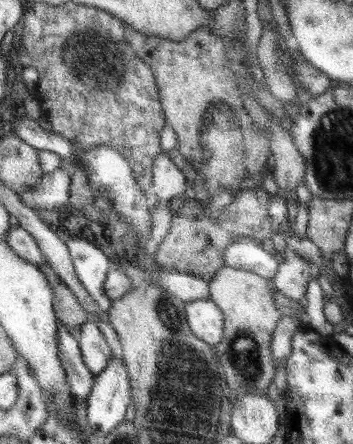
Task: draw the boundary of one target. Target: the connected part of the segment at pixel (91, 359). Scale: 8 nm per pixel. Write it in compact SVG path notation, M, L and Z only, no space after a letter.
M92 320L82 324L78 342L86 368L94 376L102 372L112 357L112 351L100 328Z

